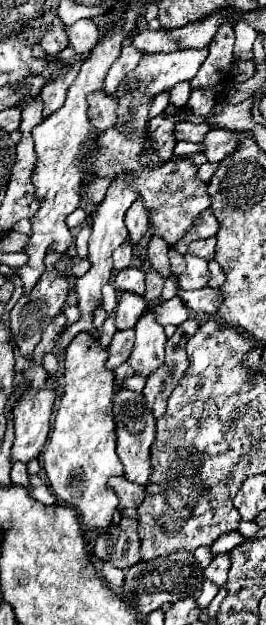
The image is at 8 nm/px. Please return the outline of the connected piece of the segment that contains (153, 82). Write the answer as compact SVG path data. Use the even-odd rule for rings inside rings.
M208 48L182 50L174 54L144 54L140 58L140 64L120 82L116 98L130 90L136 90L136 86L146 86L148 94L152 96L170 90L178 82L192 80L206 58Z

